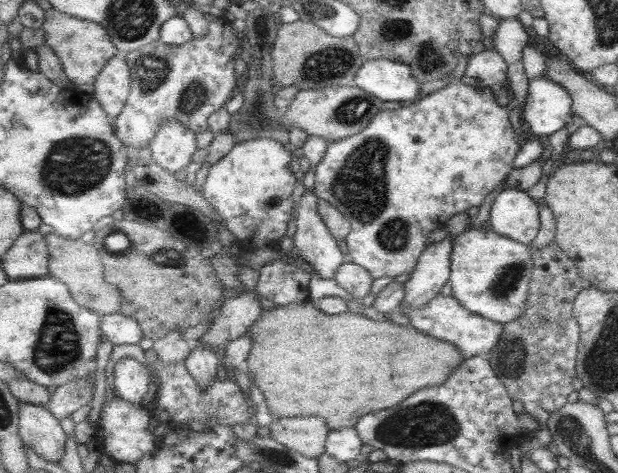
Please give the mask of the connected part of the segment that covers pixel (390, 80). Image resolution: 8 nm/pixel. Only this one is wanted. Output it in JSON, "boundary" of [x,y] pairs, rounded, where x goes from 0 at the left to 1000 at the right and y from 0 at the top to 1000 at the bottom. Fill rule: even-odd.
{"boundary":[[[595,127],[578,152],[574,178],[618,211],[638,211],[638,216],[670,211],[672,216],[680,203],[681,173],[667,152],[665,137],[639,127]]]}

